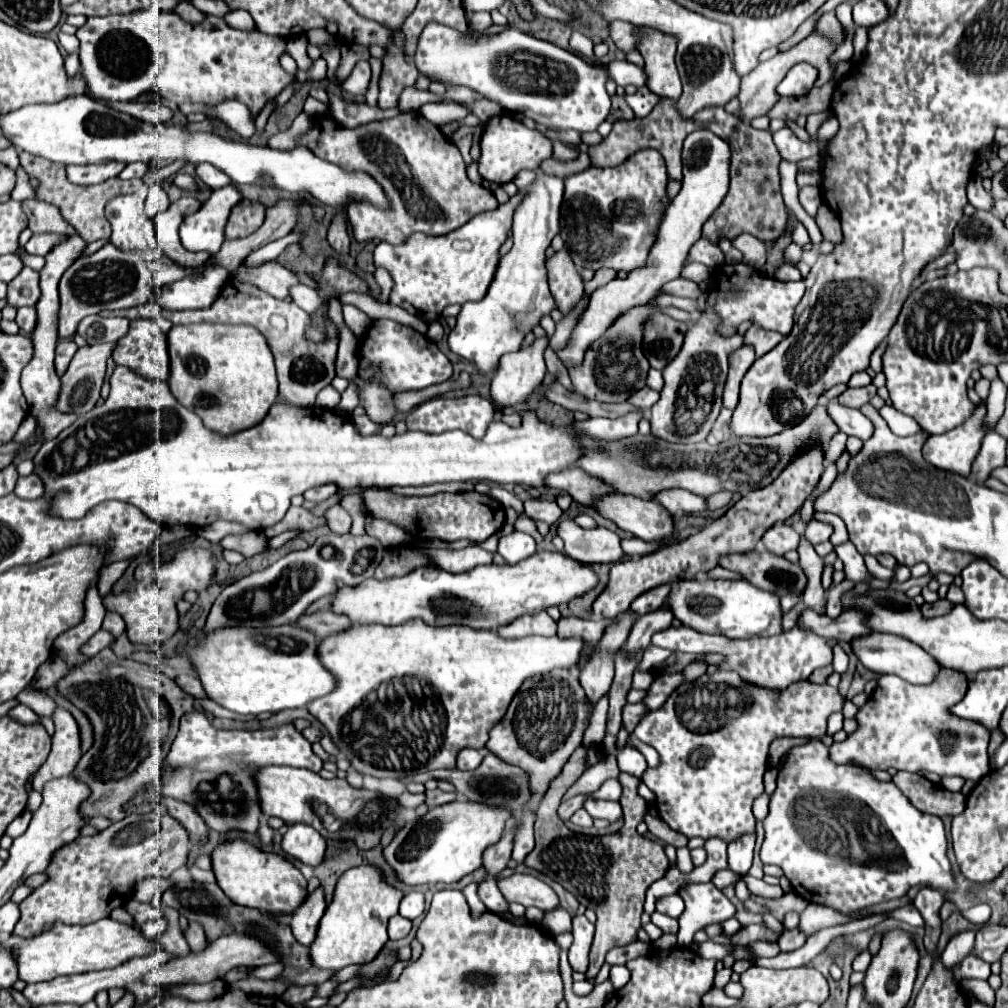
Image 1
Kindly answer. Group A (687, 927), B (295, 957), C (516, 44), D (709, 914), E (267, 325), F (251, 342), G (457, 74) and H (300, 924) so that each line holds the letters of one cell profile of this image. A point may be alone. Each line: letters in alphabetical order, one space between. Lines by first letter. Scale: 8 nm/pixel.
A D
B
C G
E
F
H

